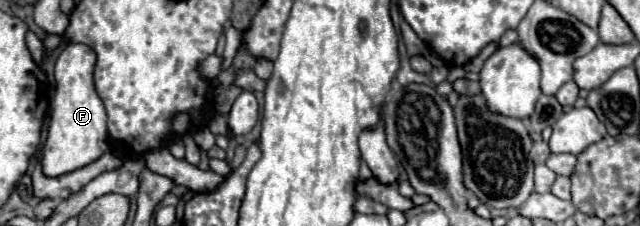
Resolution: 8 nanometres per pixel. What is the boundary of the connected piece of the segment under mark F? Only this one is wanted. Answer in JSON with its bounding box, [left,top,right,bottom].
[41,43,109,177]

